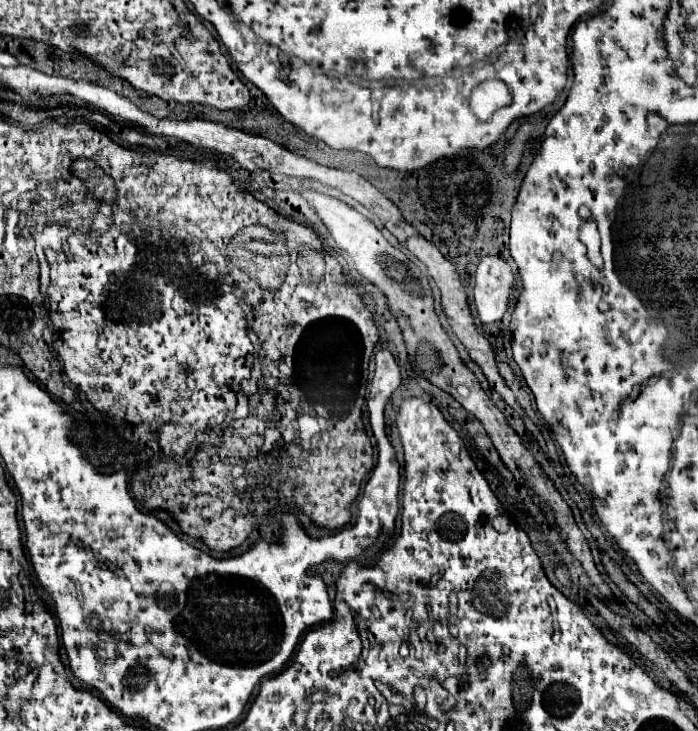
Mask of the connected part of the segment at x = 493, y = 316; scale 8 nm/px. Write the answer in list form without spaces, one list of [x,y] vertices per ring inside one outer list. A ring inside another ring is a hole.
[[[484,257],[476,271],[476,309],[482,323],[492,323],[504,317],[510,307],[510,295],[516,285],[512,269],[500,257]]]

